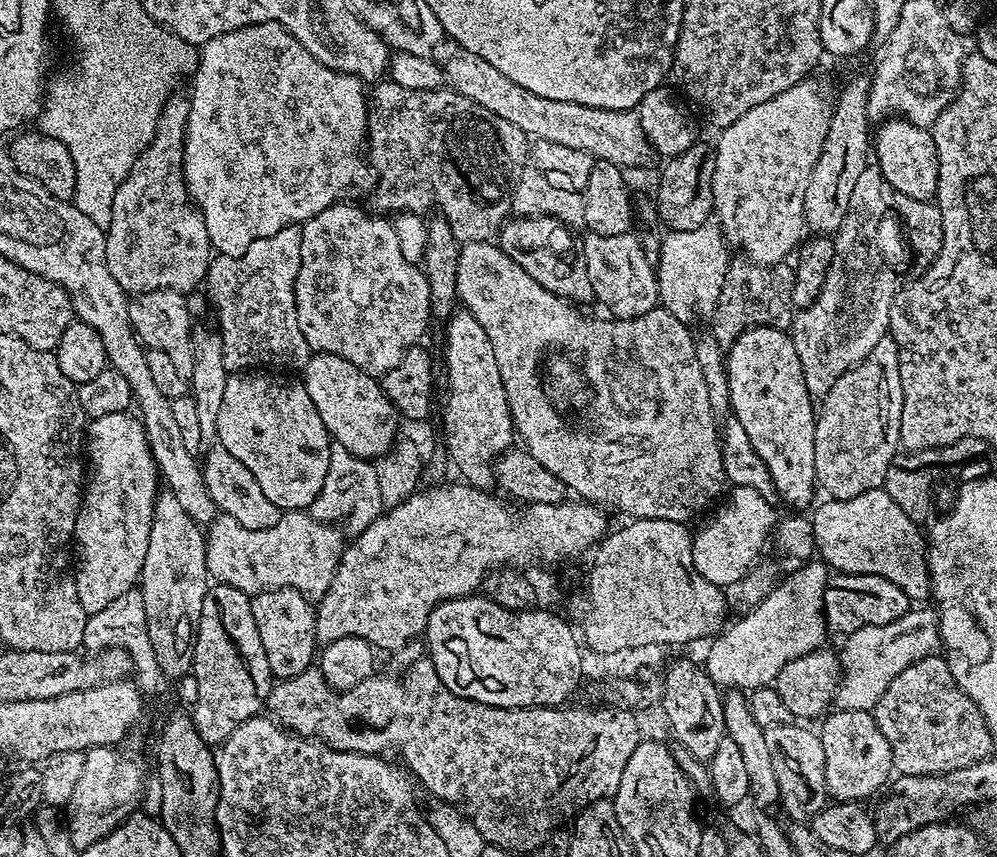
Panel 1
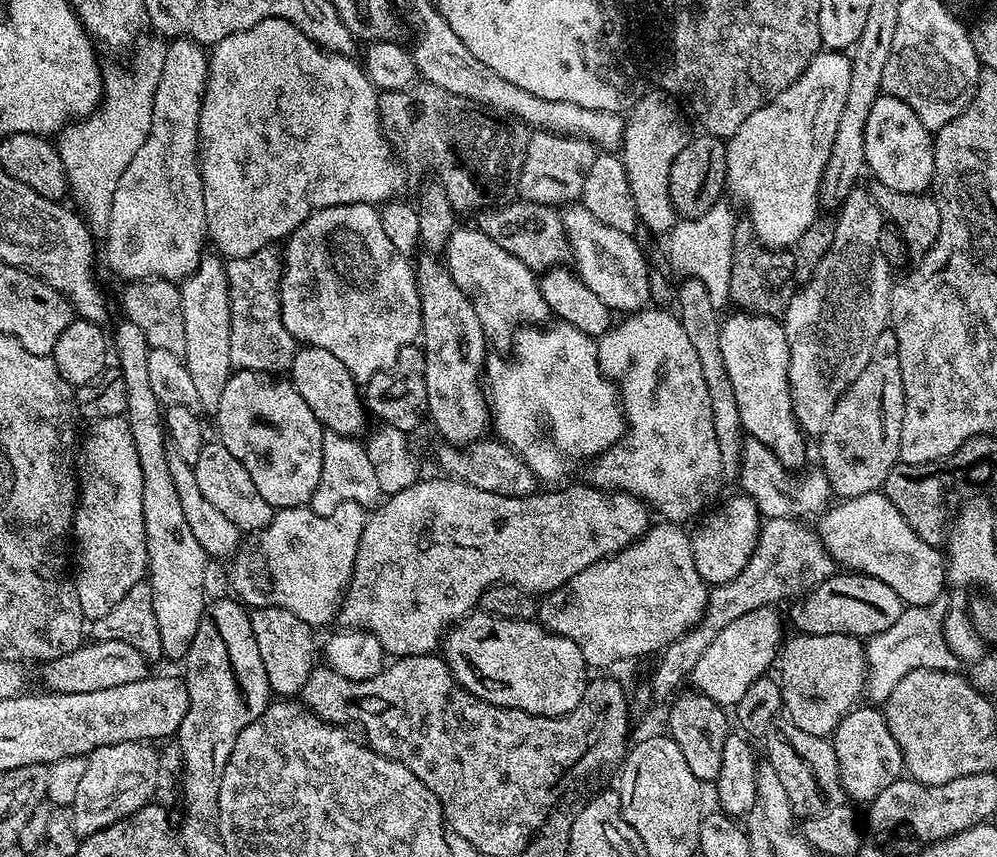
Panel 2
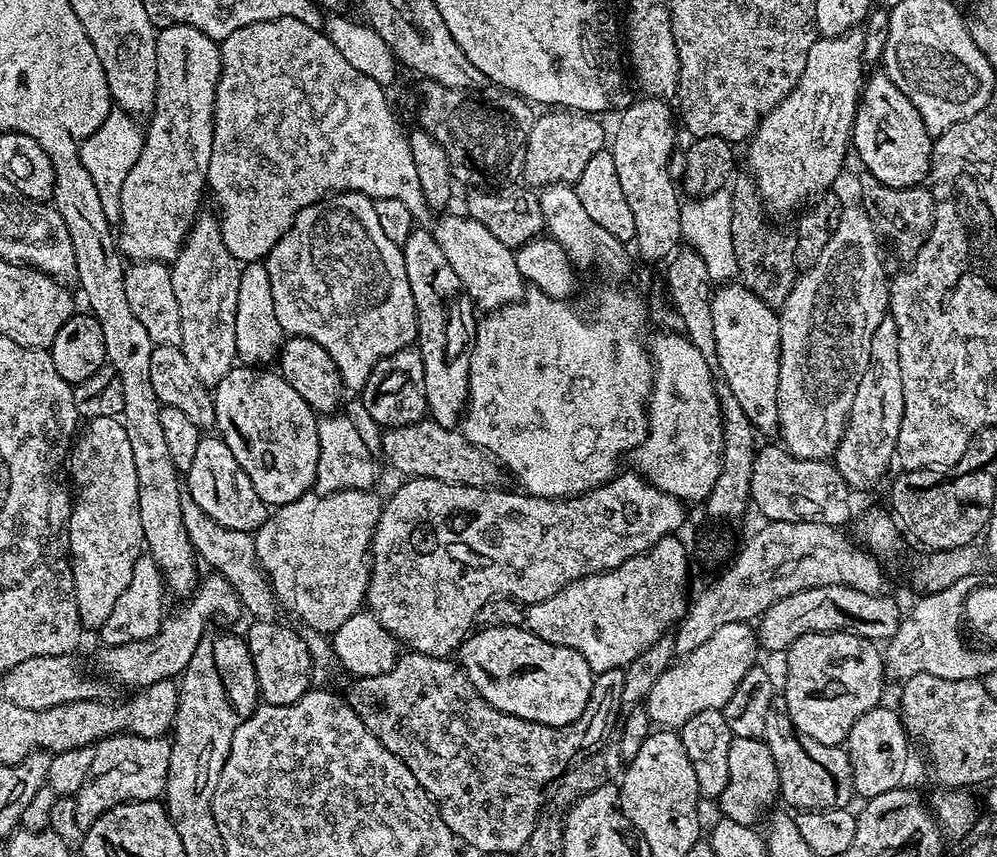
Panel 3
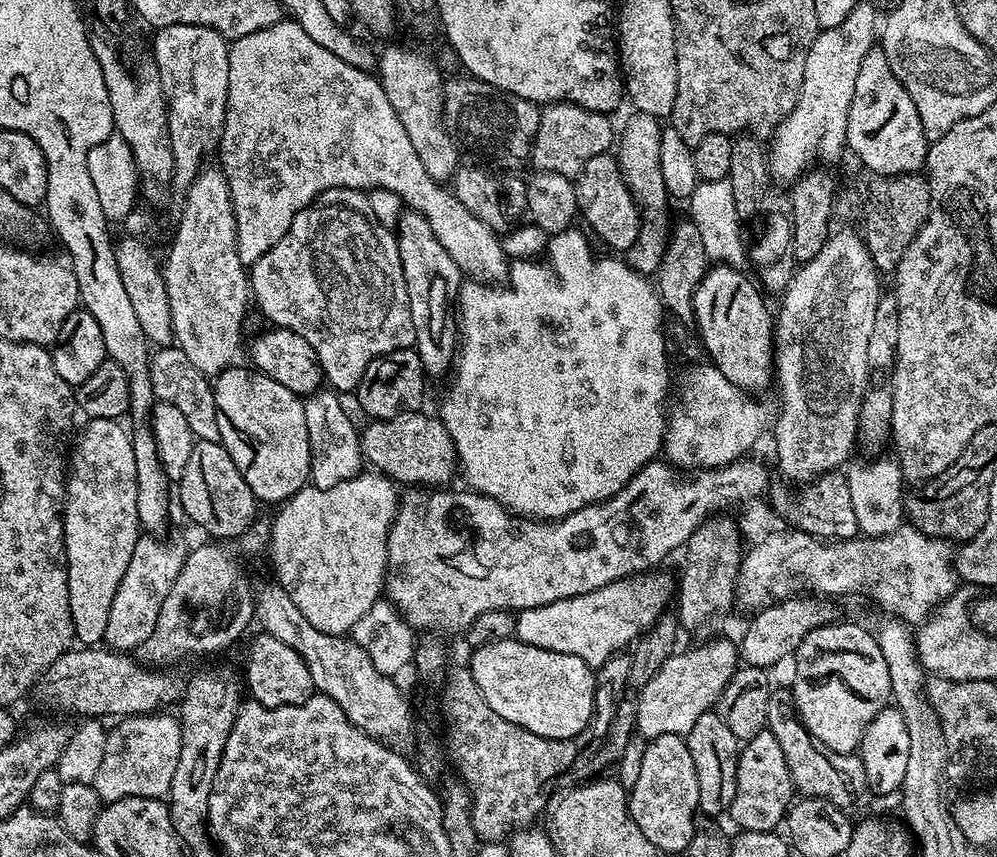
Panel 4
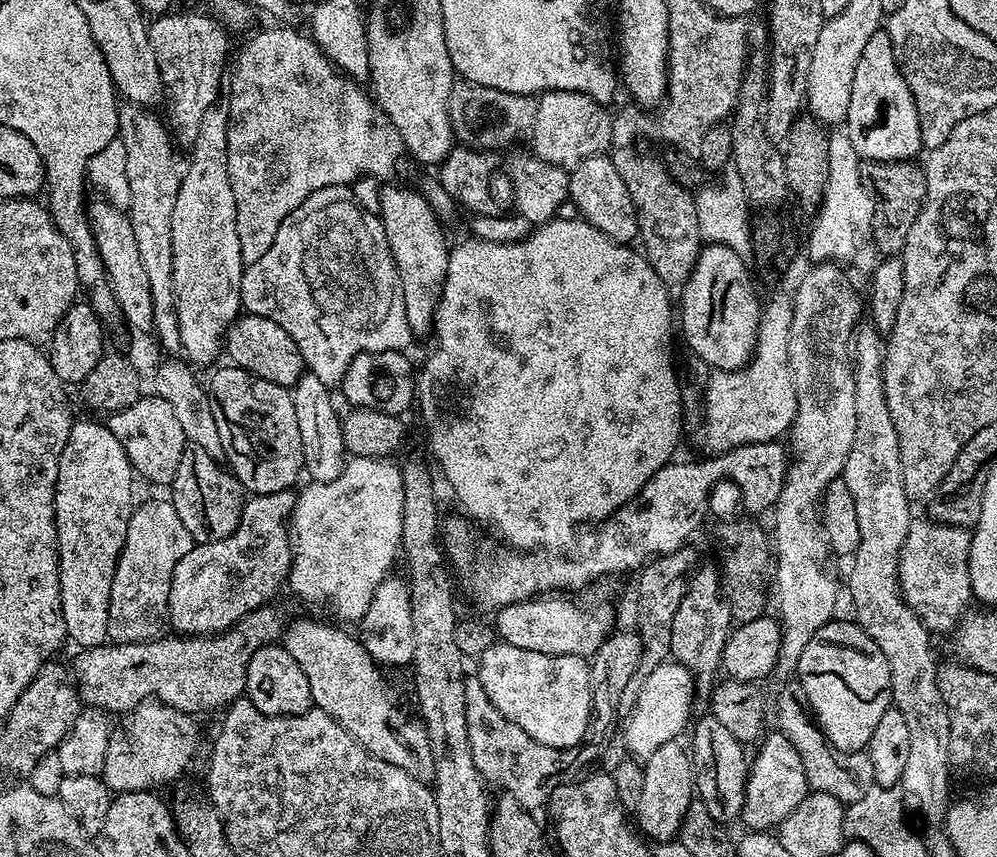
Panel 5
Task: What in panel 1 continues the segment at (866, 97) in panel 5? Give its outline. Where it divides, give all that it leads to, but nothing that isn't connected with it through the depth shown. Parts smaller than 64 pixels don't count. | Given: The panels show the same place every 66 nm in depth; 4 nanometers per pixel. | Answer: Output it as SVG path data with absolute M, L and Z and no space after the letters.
M903 118L889 119L881 128L884 129L877 136L875 133L874 136L874 160L879 165L881 174L883 174L891 191L896 196L932 200L936 195L936 187L938 186L938 150L934 146L931 131L914 126L909 120Z

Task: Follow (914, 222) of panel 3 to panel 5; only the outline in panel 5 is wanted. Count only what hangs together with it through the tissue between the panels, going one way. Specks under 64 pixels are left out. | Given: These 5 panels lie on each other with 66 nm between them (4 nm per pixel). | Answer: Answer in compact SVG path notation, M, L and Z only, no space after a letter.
M864 160L860 166L861 182L872 196L875 204L873 214L873 242L881 257L900 256L904 250L906 234L920 213L920 207L928 198L924 169L912 160Z

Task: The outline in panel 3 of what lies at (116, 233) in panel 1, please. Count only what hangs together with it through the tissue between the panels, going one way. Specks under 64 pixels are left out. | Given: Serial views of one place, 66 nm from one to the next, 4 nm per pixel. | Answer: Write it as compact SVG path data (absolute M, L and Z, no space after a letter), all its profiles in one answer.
M171 24L156 33L156 107L144 132L142 154L138 162L126 174L120 195L120 218L118 221L118 247L121 257L129 261L157 260L172 262L182 250L196 217L202 212L200 203L206 200L208 167L212 153L212 119L216 83L220 77L220 45L217 41L185 24Z

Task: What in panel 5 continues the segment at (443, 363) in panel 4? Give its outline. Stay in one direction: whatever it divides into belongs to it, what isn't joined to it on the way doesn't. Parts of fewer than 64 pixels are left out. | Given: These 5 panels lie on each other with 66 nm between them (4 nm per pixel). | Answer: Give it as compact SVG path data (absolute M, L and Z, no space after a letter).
M392 184L380 189L380 222L384 226L386 242L396 263L402 294L406 302L406 318L417 337L433 331L436 319L436 301L444 288L448 274L450 243L444 237L441 217L430 206L423 191Z

